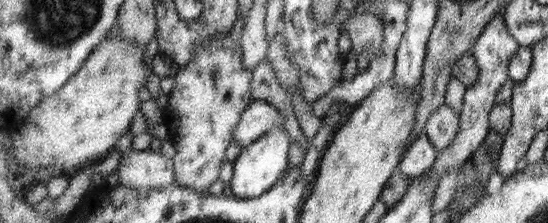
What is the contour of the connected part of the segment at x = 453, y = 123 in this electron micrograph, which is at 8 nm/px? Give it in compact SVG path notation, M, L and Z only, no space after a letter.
M445 104L439 107L426 122L425 134L430 137L438 151L450 149L461 128L461 114L456 114L452 107Z

